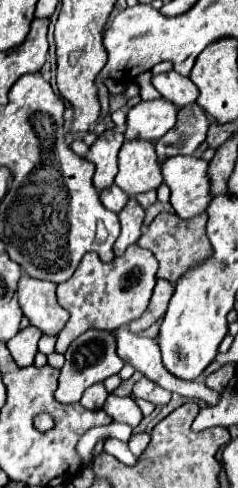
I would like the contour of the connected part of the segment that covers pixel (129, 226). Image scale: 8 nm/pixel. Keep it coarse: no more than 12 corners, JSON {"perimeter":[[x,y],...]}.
{"perimeter":[[131,197],[119,211],[121,235],[113,245],[115,255],[141,237],[145,211]]}

